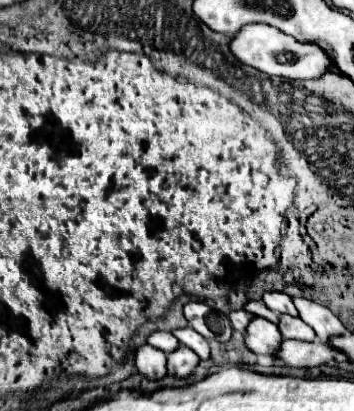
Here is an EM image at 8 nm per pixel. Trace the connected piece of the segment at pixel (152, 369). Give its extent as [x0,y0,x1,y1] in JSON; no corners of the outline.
[135,344,167,378]

